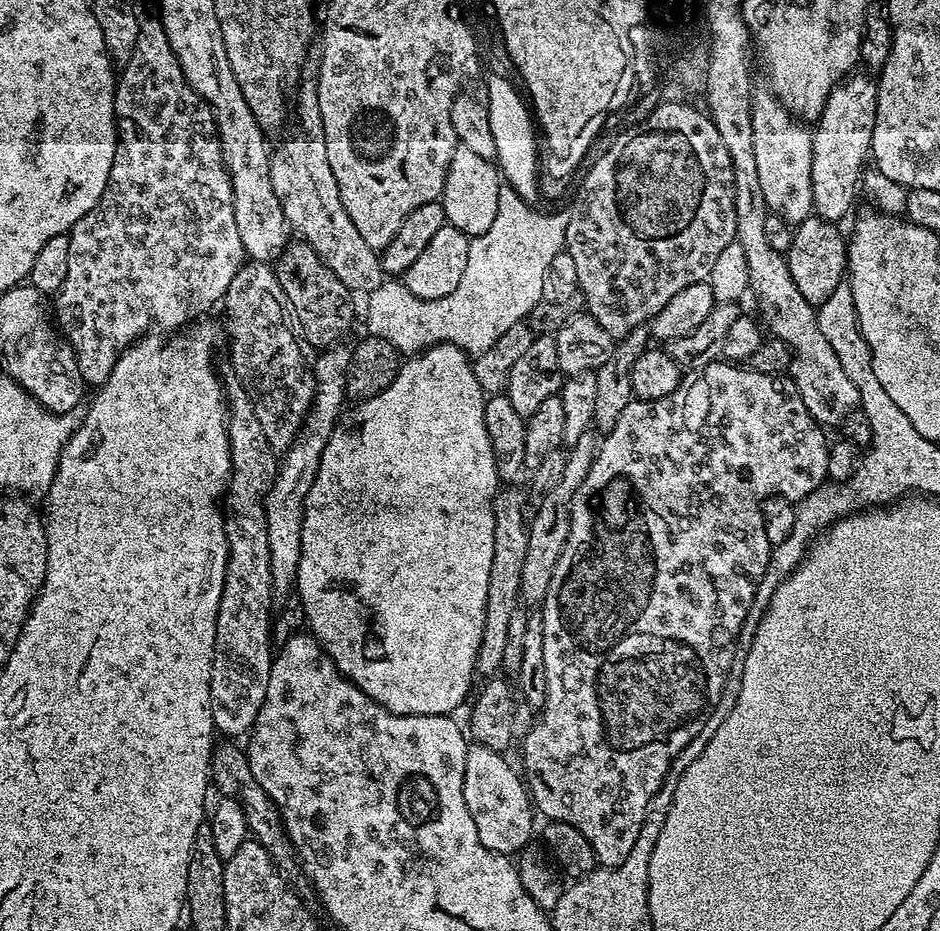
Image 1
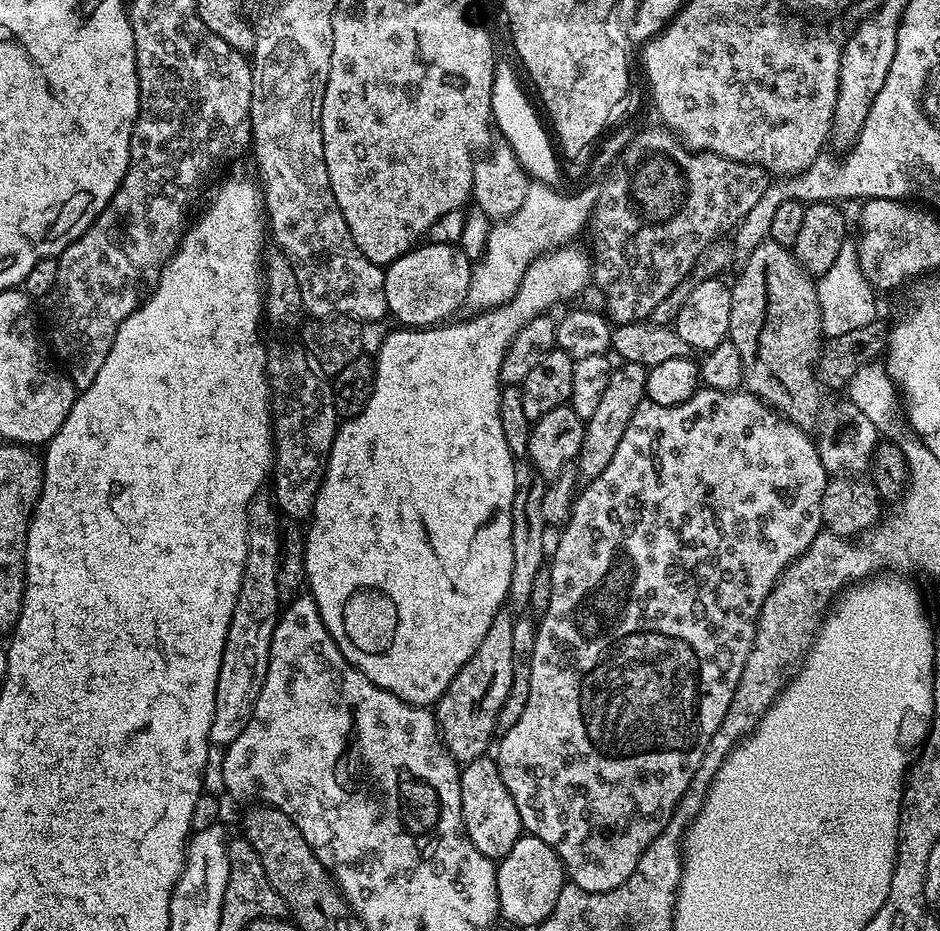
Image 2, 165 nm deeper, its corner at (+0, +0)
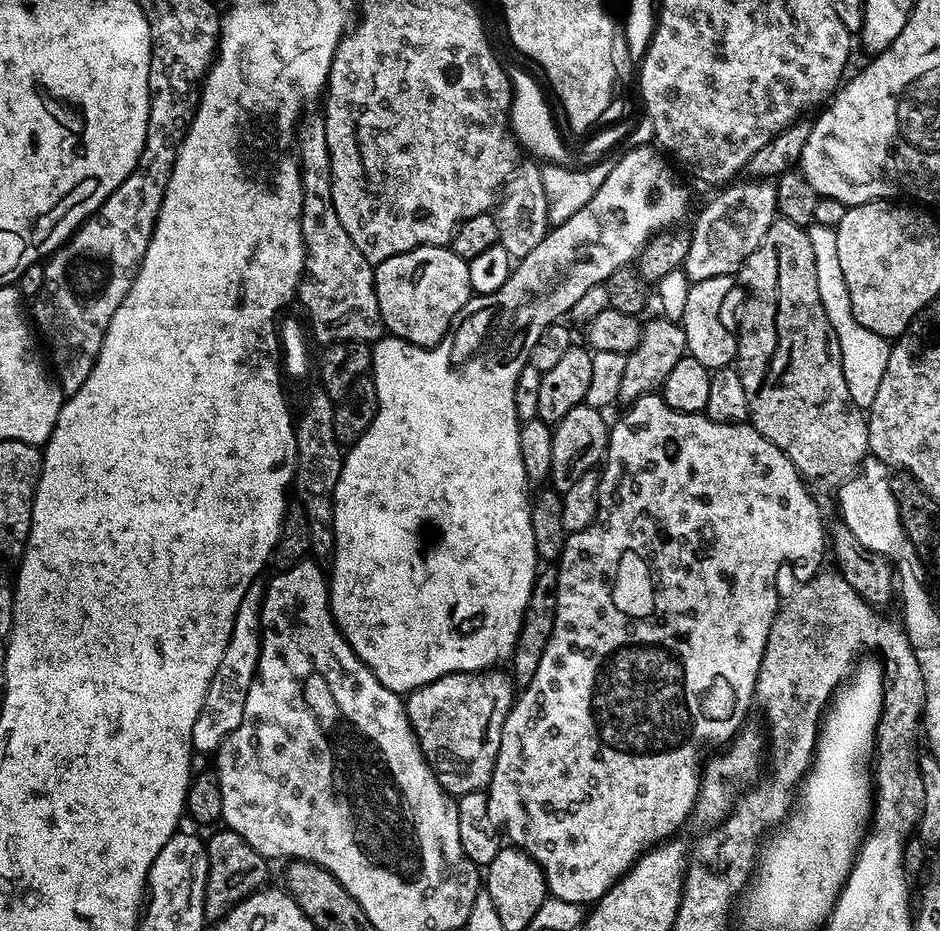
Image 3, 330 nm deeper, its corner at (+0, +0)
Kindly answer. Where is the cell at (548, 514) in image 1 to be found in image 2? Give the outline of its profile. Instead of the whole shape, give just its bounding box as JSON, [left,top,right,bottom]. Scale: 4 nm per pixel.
[574,362,648,479]

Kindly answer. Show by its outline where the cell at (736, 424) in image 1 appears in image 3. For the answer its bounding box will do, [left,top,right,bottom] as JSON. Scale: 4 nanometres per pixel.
[486,394,826,906]

